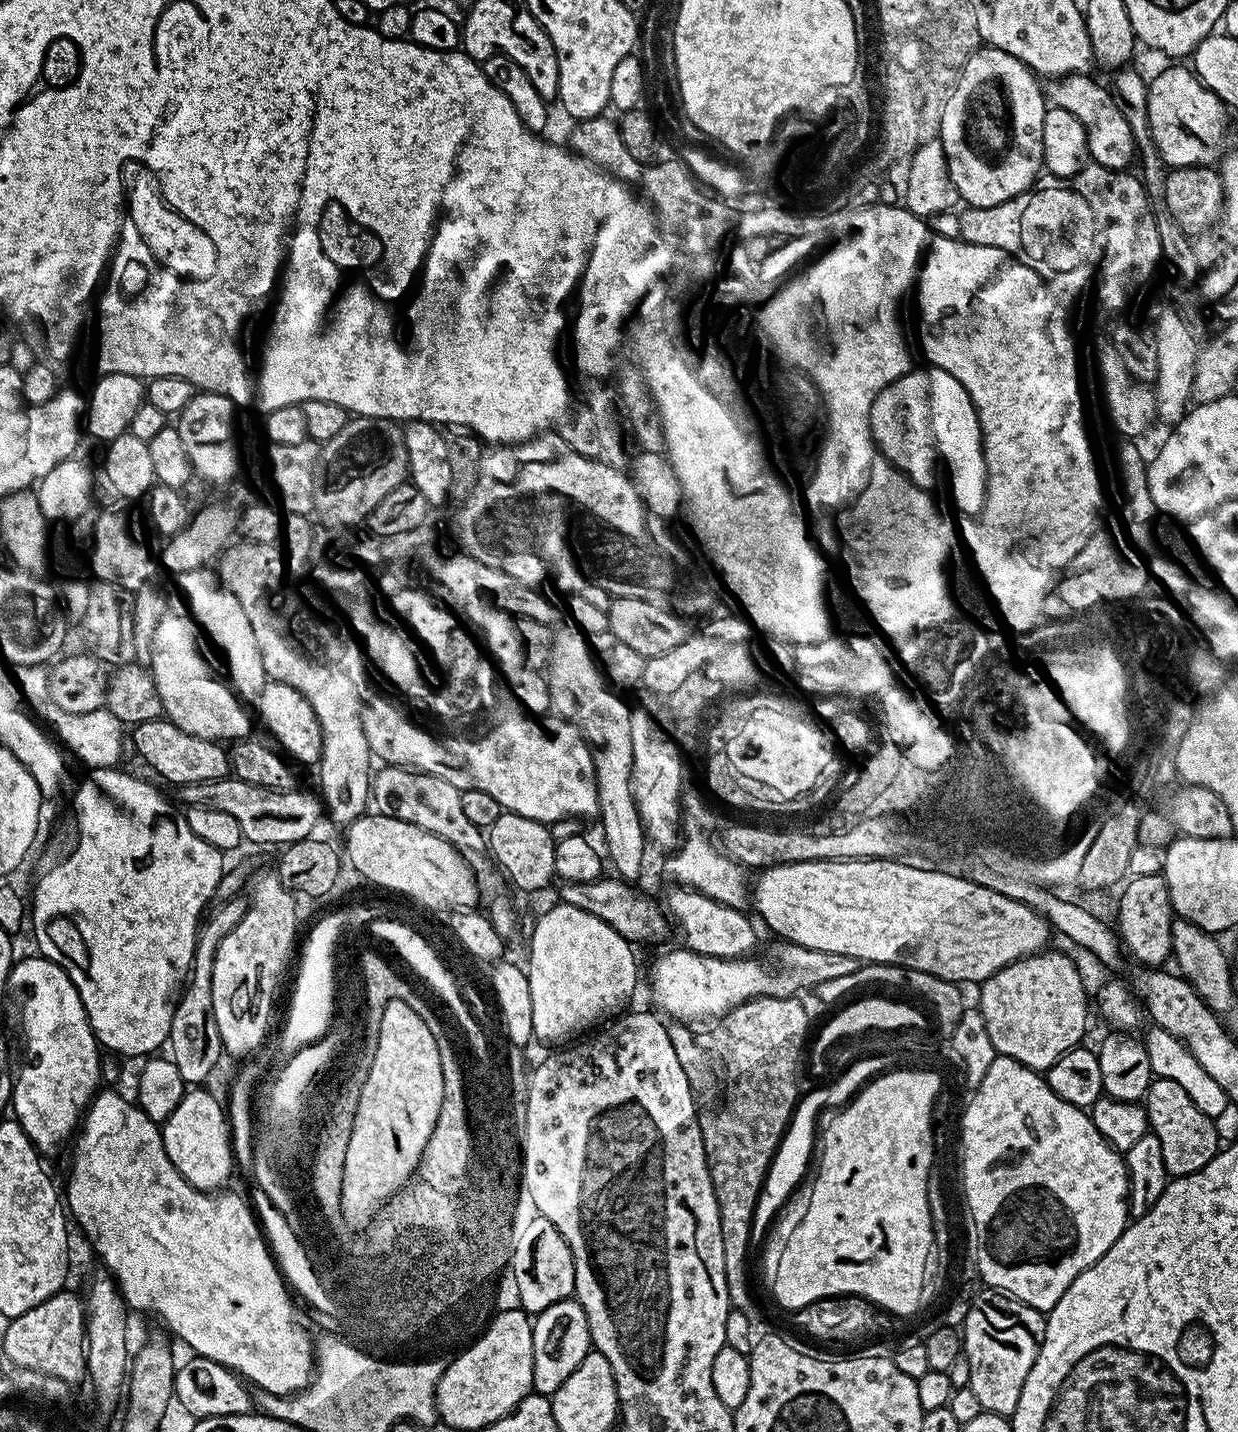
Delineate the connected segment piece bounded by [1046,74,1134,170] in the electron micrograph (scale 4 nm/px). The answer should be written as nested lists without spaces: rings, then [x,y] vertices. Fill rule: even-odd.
[[[1088,74],[1052,78],[1046,84],[1046,100],[1051,107],[1070,110],[1088,135],[1088,155],[1104,168],[1124,170],[1134,160],[1134,147],[1129,123],[1118,108],[1118,99]]]

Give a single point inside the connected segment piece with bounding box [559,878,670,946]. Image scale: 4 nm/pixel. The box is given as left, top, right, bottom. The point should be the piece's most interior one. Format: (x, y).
(636, 918)

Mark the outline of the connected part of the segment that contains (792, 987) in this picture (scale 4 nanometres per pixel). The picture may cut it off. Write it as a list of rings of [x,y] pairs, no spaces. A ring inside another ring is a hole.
[[[787,942],[777,943],[777,948],[765,960],[755,960],[755,955],[741,956],[738,960],[723,960],[713,956],[700,956],[696,952],[679,950],[660,956],[652,964],[648,972],[648,988],[652,991],[652,1000],[661,1008],[665,1017],[676,1022],[693,1022],[692,1020],[708,1020],[725,1016],[731,1008],[745,1004],[759,996],[796,996],[799,988],[815,989],[822,982],[833,981],[834,978],[848,977],[862,966],[862,962],[850,955],[833,954],[830,951],[810,950],[806,946],[798,946]]]

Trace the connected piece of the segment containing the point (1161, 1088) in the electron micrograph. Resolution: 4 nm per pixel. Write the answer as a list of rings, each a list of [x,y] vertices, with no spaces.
[[[1153,1079],[1146,1097],[1148,1127],[1162,1145],[1162,1162],[1166,1162],[1169,1177],[1189,1176],[1216,1157],[1222,1147],[1216,1133],[1217,1121],[1202,1114],[1186,1090],[1176,1082]]]

